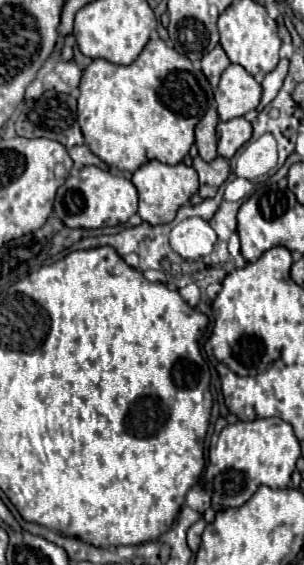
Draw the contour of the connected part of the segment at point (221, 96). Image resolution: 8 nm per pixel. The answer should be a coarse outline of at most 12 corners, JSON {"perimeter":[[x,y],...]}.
{"perimeter":[[230,64],[214,96],[220,120],[258,108],[262,86]]}

